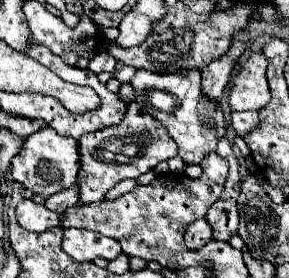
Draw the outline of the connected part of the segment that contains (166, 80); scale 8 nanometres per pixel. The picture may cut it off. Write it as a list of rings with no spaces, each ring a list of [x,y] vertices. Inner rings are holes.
[[[137,71],[135,77],[131,79],[135,87],[135,101],[155,119],[159,119],[169,135],[177,141],[179,145],[179,157],[187,165],[199,165],[209,153],[215,151],[217,141],[223,137],[223,113],[221,107],[215,107],[215,103],[203,103],[203,93],[201,93],[201,73],[199,71],[183,71],[183,75],[151,75],[149,71]],[[159,89],[167,91],[167,97],[171,95],[171,109],[161,111],[157,109],[151,99],[149,91]]]

